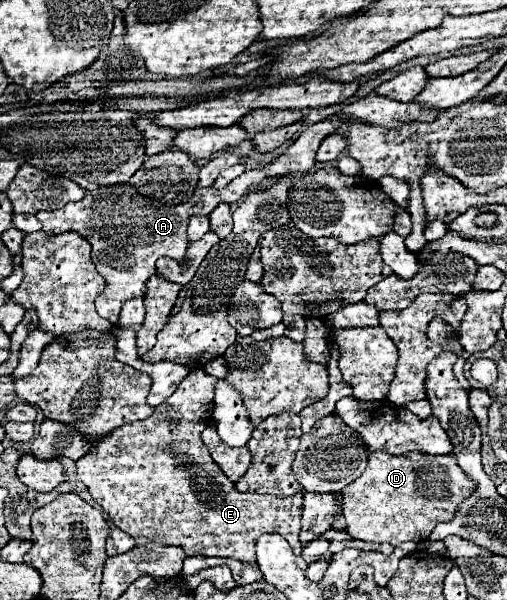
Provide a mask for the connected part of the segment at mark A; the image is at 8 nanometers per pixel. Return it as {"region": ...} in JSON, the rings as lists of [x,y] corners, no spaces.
{"region":[[[336,114],[330,116],[318,124],[308,126],[298,140],[272,164],[260,168],[260,170],[250,170],[244,172],[242,176],[234,178],[228,186],[224,188],[198,188],[194,190],[192,198],[182,202],[182,204],[164,204],[164,202],[154,202],[152,198],[146,198],[134,190],[132,184],[116,184],[110,188],[96,188],[92,192],[86,192],[86,196],[78,202],[70,202],[60,210],[52,212],[38,212],[36,218],[42,222],[42,230],[46,234],[62,234],[62,232],[78,232],[92,244],[92,262],[98,268],[98,272],[106,280],[106,290],[98,294],[96,298],[96,310],[102,318],[110,320],[112,324],[118,324],[118,314],[120,308],[126,300],[144,296],[146,294],[146,282],[148,278],[156,272],[156,260],[162,256],[176,258],[178,262],[184,262],[186,250],[188,250],[188,236],[186,236],[186,226],[188,218],[194,214],[210,214],[220,202],[232,204],[244,200],[248,190],[256,190],[268,186],[284,176],[284,174],[304,174],[316,164],[316,150],[320,142],[336,132],[344,122],[348,122],[346,114]]]}

